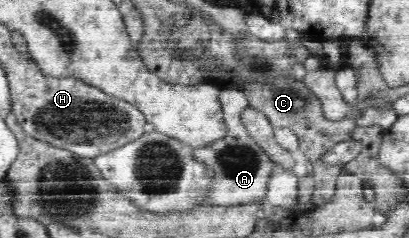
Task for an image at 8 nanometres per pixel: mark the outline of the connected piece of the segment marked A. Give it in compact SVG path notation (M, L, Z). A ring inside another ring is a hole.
M235 88L220 89L218 94L221 101L224 121L228 133L219 140L193 150L193 157L213 170L213 184L209 188L207 203L216 206L240 206L246 203L266 203L267 182L273 174L273 168L279 167L269 159L263 149L247 132L241 112L249 107L249 101L243 90Z

